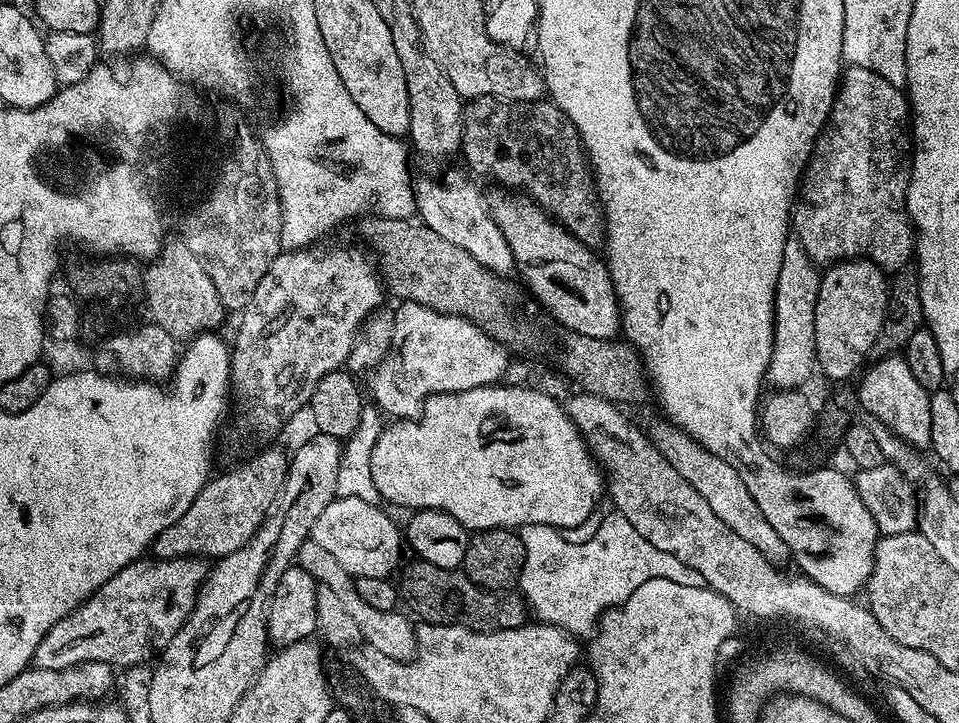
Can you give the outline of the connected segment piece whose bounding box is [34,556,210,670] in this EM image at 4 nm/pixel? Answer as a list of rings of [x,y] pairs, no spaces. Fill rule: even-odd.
[[[195,556],[135,560],[48,631],[36,647],[35,667],[62,670],[75,664],[102,662],[123,670],[135,664],[147,665],[188,620],[209,571],[209,565]]]

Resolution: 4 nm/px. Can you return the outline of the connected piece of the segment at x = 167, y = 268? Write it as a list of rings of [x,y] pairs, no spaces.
[[[165,243],[160,255],[143,269],[142,275],[143,299],[148,300],[151,323],[162,326],[162,330],[166,330],[166,334],[173,336],[177,342],[187,342],[201,332],[219,329],[219,324],[226,317],[226,309],[218,298],[218,292],[214,290],[214,282],[210,282],[210,274],[187,244]]]

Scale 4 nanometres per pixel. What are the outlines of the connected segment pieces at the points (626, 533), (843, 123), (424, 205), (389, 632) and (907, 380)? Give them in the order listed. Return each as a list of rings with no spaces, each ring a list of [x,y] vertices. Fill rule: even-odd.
[[[611,515],[600,525],[595,525],[591,538],[581,544],[566,542],[563,534],[545,524],[524,524],[518,529],[524,547],[524,565],[520,571],[518,592],[524,597],[531,615],[537,621],[563,628],[577,638],[591,637],[599,625],[600,617],[609,608],[617,607],[616,588],[624,588],[624,568],[636,568],[640,576],[644,576],[648,568],[652,568],[652,572],[656,572],[656,578],[668,577],[668,568],[664,568],[668,554],[650,546],[650,542],[646,542],[646,538],[642,538],[634,530],[634,526],[630,526],[626,517]],[[596,592],[601,600],[595,600]]]
[[[845,67],[832,102],[832,113],[804,165],[790,217],[795,239],[800,241],[814,263],[827,266],[838,260],[863,258],[873,260],[886,274],[895,274],[909,267],[914,256],[914,229],[908,218],[908,183],[913,151],[907,95],[874,70]]]
[[[452,176],[444,181],[417,179],[413,188],[417,215],[421,223],[434,230],[434,234],[442,234],[446,242],[462,246],[470,258],[475,258],[483,268],[488,268],[491,272],[505,274],[504,272],[511,273],[515,269],[512,251],[506,238],[502,238],[502,230],[498,230],[494,222],[485,193],[480,193],[466,177]]]
[[[310,538],[305,540],[298,553],[298,564],[316,579],[317,585],[334,590],[334,594],[338,594],[339,600],[346,605],[347,612],[358,625],[360,640],[367,647],[382,650],[382,654],[386,654],[386,658],[395,660],[411,660],[416,655],[416,629],[413,621],[408,621],[400,610],[383,612],[374,606],[369,606],[358,595],[354,577],[346,570],[342,570],[342,565],[331,554],[326,554],[326,550],[322,550],[322,546],[318,546]]]
[[[903,355],[888,356],[876,363],[869,363],[863,369],[859,380],[860,404],[873,416],[871,419],[875,423],[884,424],[915,450],[931,449],[930,394],[914,379],[914,374],[910,371],[910,366],[906,366]]]

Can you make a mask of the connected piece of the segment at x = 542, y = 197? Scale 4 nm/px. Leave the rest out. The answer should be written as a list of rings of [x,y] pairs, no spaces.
[[[473,96],[464,105],[464,125],[462,126],[462,157],[480,176],[489,176],[492,180],[497,180],[497,185],[503,186],[508,190],[523,190],[527,195],[531,196],[553,220],[559,222],[562,227],[574,234],[574,238],[578,238],[582,243],[588,240],[596,240],[596,236],[604,236],[604,213],[600,206],[600,197],[596,194],[596,185],[592,169],[588,162],[588,154],[584,151],[584,143],[580,140],[578,130],[574,126],[574,122],[570,122],[570,118],[565,112],[553,104],[551,99],[541,98],[538,100],[495,100],[492,96]]]

